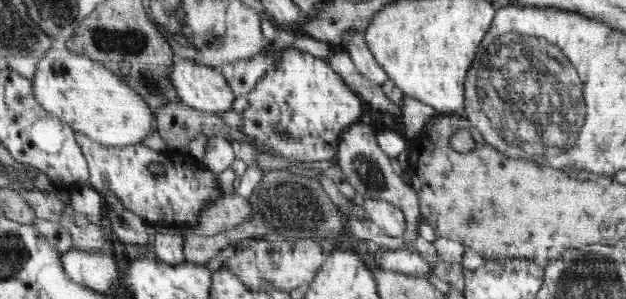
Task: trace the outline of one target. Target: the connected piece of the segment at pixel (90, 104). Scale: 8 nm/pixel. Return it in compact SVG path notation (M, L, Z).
M55 45L49 48L45 56L39 58L36 66L36 74L32 82L32 92L38 104L50 114L66 122L75 130L91 138L95 143L106 146L130 146L138 145L150 134L155 126L150 108L136 94L130 86L118 79L101 62L88 58L86 55L73 53L64 45Z

